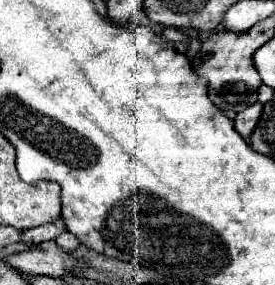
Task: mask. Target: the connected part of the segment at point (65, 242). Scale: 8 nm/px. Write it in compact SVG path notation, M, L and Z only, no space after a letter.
M67 232L59 234L59 236L55 238L55 242L57 242L63 250L75 250L75 248L79 248L79 246L81 246L81 242L79 242L73 234L67 234Z

